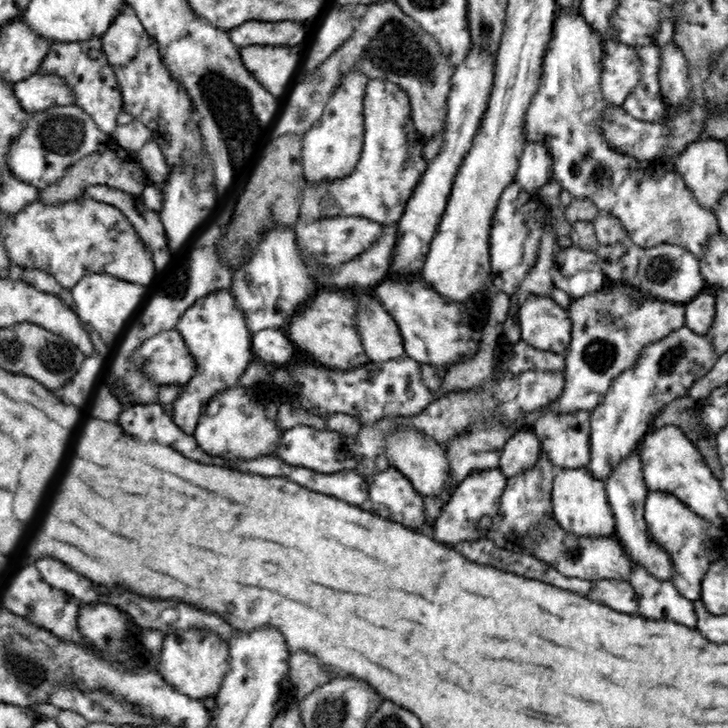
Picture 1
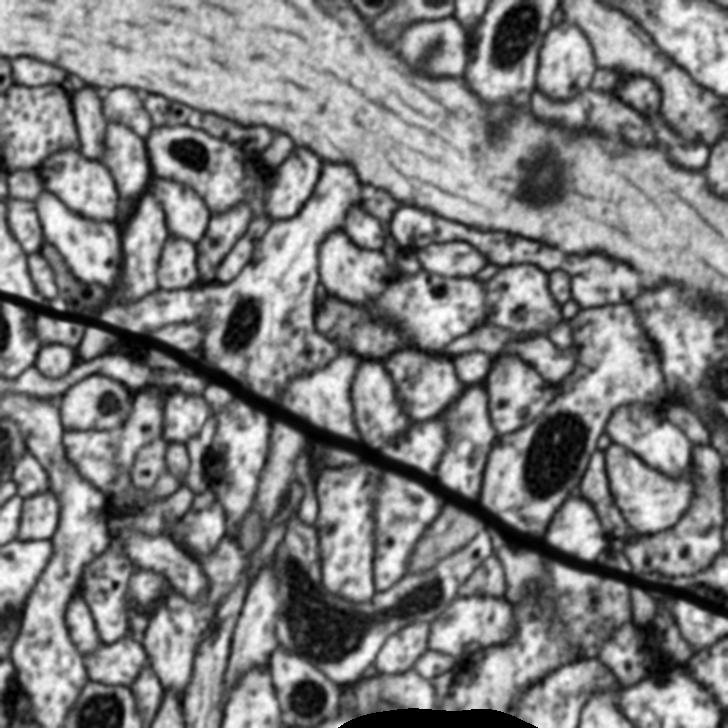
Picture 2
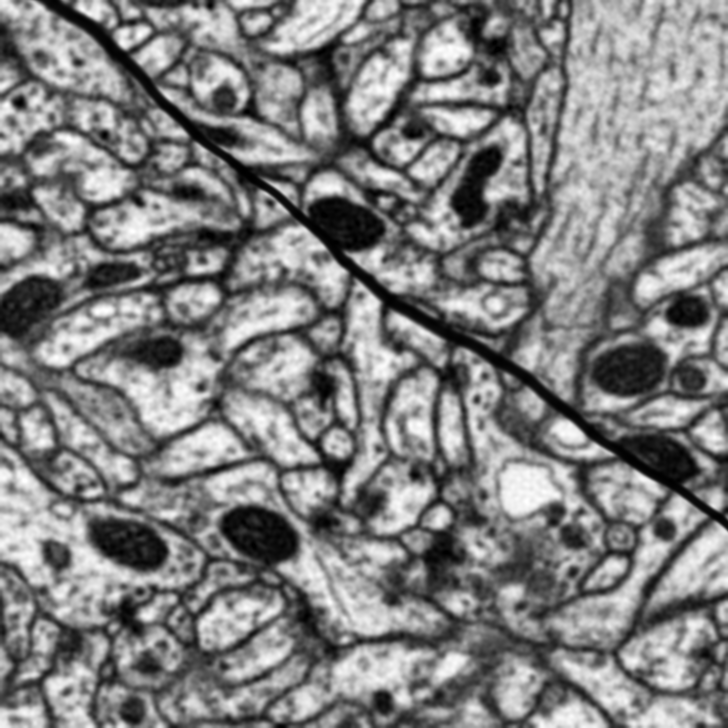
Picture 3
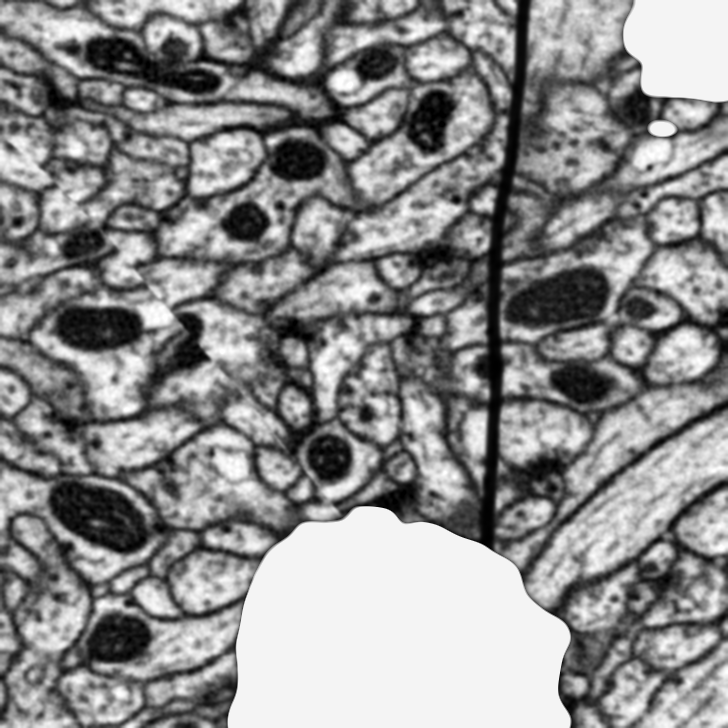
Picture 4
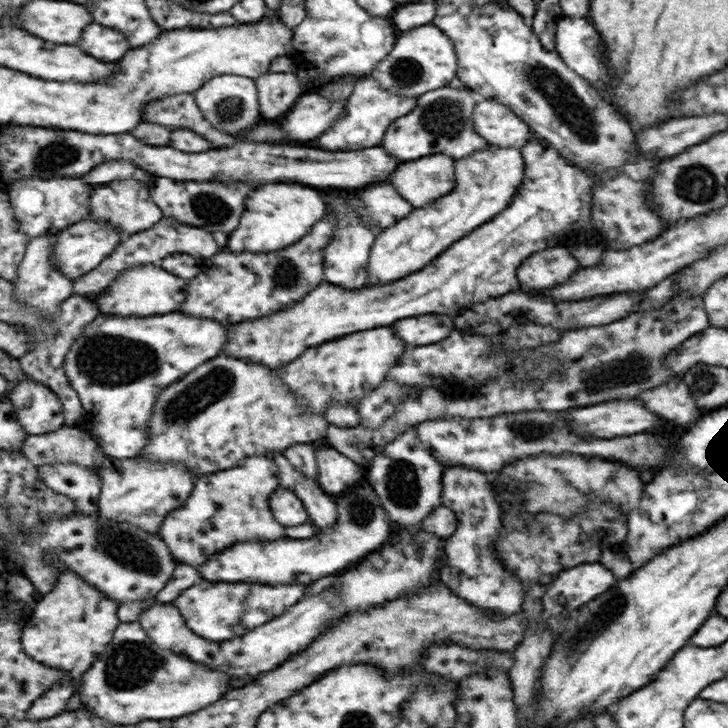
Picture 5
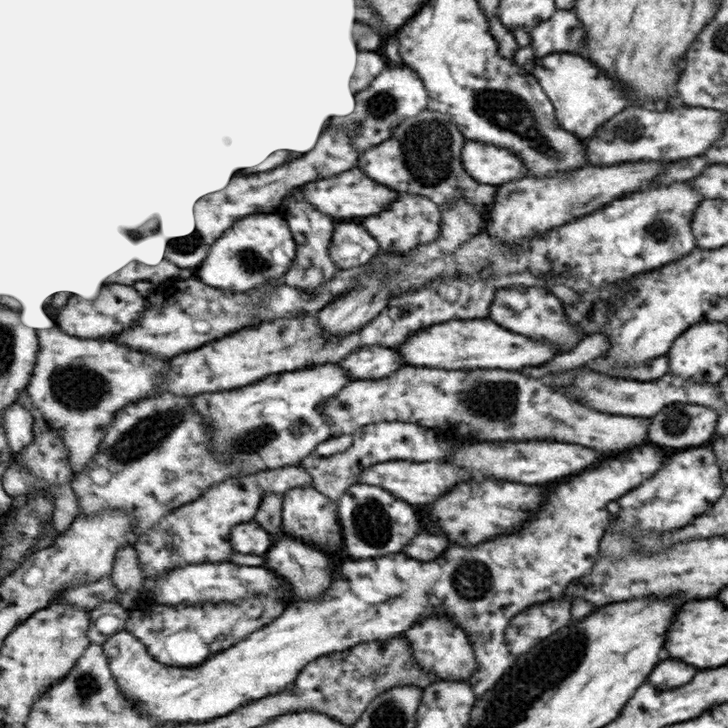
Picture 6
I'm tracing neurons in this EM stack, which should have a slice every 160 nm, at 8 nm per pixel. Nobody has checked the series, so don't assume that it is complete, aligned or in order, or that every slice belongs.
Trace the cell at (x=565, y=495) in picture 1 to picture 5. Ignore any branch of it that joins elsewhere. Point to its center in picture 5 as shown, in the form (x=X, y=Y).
(x=421, y=183)

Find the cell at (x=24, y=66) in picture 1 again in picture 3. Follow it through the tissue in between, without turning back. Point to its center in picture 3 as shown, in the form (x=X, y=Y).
(x=24, y=717)

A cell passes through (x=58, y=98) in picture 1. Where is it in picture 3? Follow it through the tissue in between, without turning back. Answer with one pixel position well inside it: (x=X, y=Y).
(x=71, y=689)

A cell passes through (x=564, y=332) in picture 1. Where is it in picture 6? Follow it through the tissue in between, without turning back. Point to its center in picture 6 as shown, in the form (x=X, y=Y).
(x=259, y=248)

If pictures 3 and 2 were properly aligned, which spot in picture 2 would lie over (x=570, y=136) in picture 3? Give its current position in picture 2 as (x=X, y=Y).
(x=189, y=86)

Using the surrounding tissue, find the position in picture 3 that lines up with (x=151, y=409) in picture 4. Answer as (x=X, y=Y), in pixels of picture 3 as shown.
(x=181, y=438)

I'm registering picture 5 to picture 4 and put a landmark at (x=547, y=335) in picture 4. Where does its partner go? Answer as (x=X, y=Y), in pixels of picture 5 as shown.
(x=613, y=400)

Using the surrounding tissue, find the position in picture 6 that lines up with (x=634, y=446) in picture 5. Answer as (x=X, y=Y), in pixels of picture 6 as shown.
(x=602, y=481)

